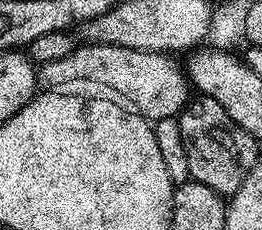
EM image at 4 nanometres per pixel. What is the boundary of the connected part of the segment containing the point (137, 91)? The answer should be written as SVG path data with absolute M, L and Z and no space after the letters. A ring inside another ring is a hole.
M80 44L65 59L53 59L41 67L41 81L47 87L75 87L78 81L92 81L112 89L140 117L154 123L166 117L178 118L189 100L189 77L174 56L165 53L137 51L120 45Z

